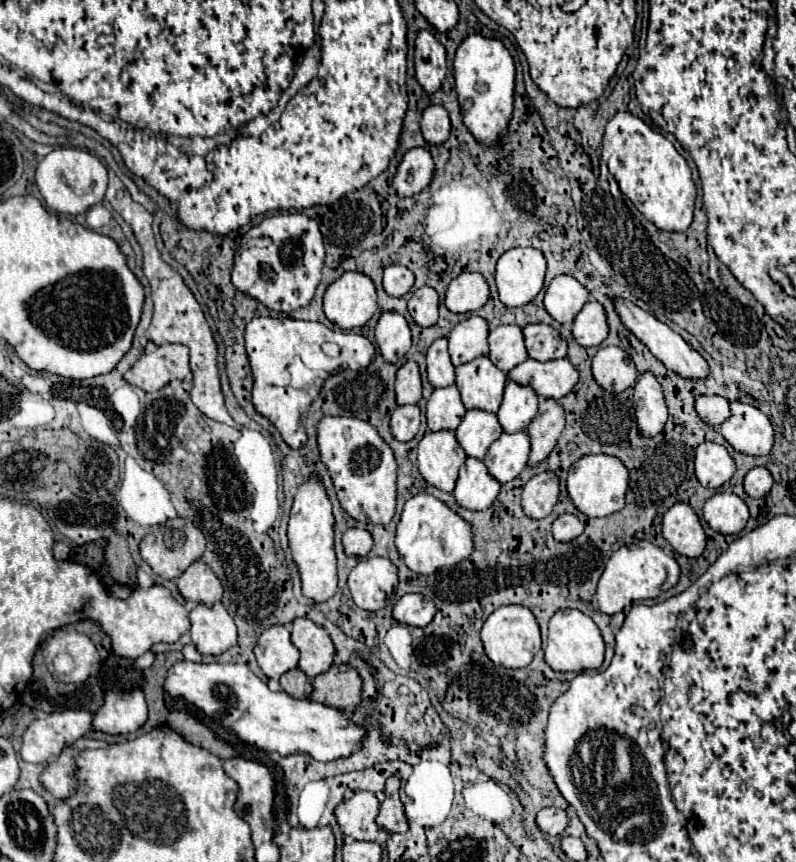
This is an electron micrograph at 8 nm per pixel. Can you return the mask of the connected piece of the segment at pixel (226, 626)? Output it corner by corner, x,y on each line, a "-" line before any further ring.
216,603
212,607
196,605
190,611
190,623
192,623
190,637
192,637
192,643
196,645
200,655
214,655
216,657
236,645
236,625
232,623
232,617
228,615
228,611
224,611
222,603

